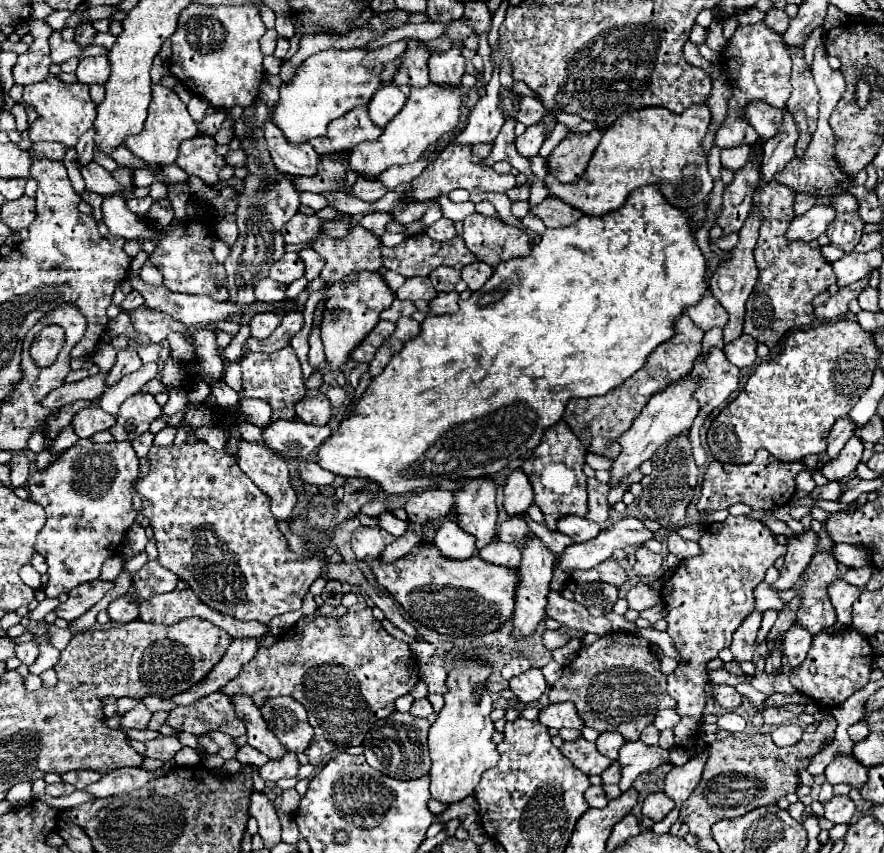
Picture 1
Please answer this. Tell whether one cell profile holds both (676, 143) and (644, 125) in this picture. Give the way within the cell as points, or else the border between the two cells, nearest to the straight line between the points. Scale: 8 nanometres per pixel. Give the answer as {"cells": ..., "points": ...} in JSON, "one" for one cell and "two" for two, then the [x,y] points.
{"cells":"one","points":[[651,120]]}

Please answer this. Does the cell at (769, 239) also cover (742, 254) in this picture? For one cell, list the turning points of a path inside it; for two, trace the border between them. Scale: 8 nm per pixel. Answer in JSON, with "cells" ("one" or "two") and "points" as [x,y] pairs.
{"cells":"two","points":[[743,333],[745,305],[751,296],[752,290],[755,288],[759,276],[753,251],[759,238],[761,218],[756,213],[751,213]]}

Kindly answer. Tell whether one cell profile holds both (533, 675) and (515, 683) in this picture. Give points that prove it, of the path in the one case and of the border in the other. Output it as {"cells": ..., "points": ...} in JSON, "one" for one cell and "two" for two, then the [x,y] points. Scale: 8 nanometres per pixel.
{"cells":"one","points":[[529,686]]}

